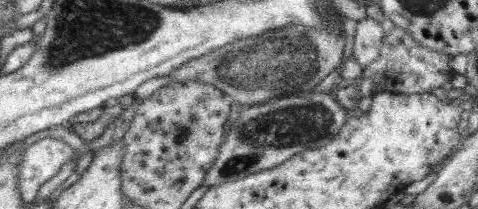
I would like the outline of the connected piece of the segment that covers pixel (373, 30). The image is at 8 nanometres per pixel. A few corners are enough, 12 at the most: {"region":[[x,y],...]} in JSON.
{"region":[[368,16],[358,19],[352,55],[362,69],[379,57],[386,33]]}

